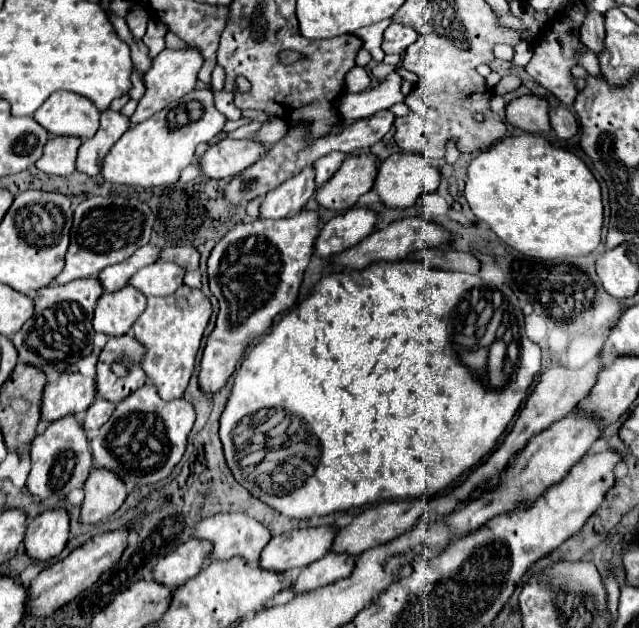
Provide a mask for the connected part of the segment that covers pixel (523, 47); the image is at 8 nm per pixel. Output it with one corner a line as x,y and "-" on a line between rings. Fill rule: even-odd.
520,41
514,49
516,49
516,55
514,55
512,61
514,61
516,65
528,65
528,61
532,59
532,51
534,51
532,45
530,45
528,41

